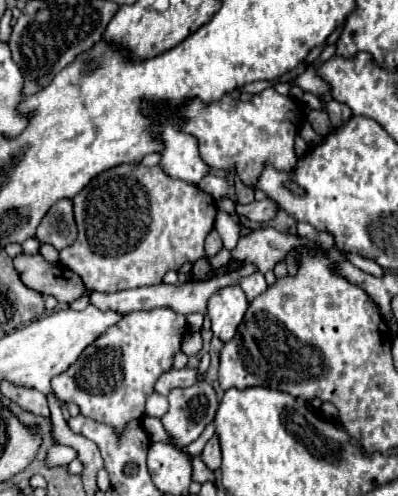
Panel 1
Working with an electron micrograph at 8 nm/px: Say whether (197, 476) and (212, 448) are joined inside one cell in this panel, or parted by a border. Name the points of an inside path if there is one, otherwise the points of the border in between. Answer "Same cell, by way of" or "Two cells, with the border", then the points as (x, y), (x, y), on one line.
Two cells, with the border (200, 456), (203, 460), (203, 463), (205, 463), (205, 465), (207, 466), (207, 469), (210, 469), (211, 471), (215, 472)

